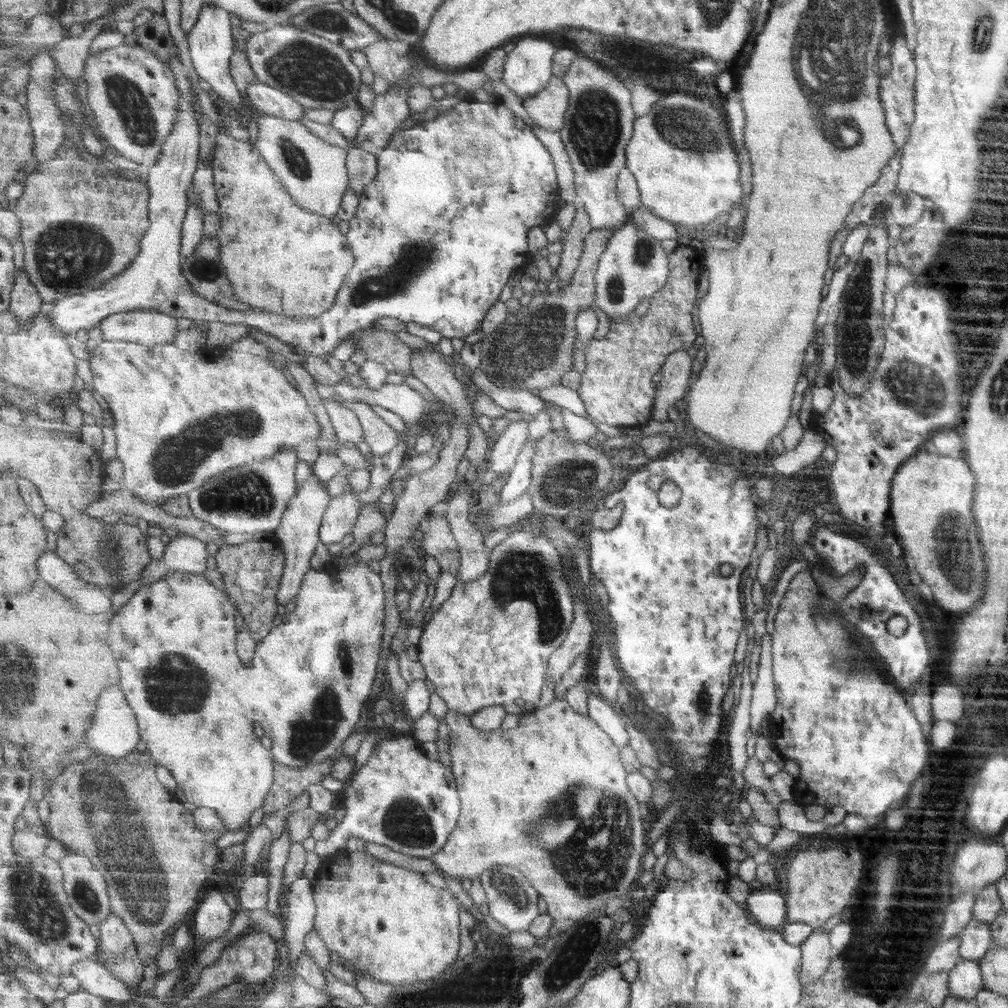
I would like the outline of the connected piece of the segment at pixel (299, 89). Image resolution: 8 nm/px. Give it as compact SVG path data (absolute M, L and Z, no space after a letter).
M271 25L265 32L252 34L247 50L254 72L262 83L290 94L305 108L335 111L360 100L363 71L344 46L288 25Z

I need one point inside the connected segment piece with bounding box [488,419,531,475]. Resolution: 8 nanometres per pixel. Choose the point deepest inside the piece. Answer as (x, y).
(504, 456)

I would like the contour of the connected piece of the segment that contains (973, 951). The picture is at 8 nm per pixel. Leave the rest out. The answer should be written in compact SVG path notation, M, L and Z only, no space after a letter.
M970 920L960 933L959 955L963 960L980 960L991 949L993 944L989 924Z

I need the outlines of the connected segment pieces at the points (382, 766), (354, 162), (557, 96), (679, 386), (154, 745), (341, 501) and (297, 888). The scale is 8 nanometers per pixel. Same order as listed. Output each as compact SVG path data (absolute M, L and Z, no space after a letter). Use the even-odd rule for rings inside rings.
M392 734L390 739L376 745L366 765L353 772L342 796L341 806L346 808L347 814L343 822L331 831L328 839L319 841L315 851L326 860L332 854L338 854L342 848L348 848L349 840L354 837L384 844L409 856L432 859L451 840L452 833L458 828L463 814L463 800L458 785L450 767L426 755L422 741L413 735L398 737Z
M356 145L348 149L348 152L351 188L362 195L366 187L379 175L378 155L360 150Z
M558 76L535 97L525 100L530 116L542 128L561 132L567 125L567 112L572 101L570 88Z
M677 350L671 354L663 368L663 378L658 386L654 419L666 424L670 421L670 408L689 396L694 358L687 350Z
M368 561L356 562L353 566L347 566L346 569L341 570L320 570L312 569L311 572L306 576L303 582L302 590L299 592L299 595L296 598L297 607L295 611L289 616L288 619L285 619L284 623L280 626L274 626L273 633L264 638L264 641L259 642L258 646L258 656L255 657L252 665L247 665L241 656L239 655L238 643L239 643L239 633L238 628L236 628L236 610L234 609L234 602L229 597L229 594L226 590L218 589L218 586L214 586L205 574L196 574L196 573L184 573L184 571L172 571L168 577L160 582L155 582L152 584L142 584L142 582L134 582L130 588L126 588L124 592L118 592L114 596L114 611L113 621L112 621L112 637L111 645L115 651L116 658L119 662L119 667L121 670L122 680L121 686L124 686L124 692L127 694L128 700L135 711L139 716L140 728L143 740L147 743L148 750L154 755L154 758L157 760L158 765L168 766L172 770L172 774L176 776L176 780L181 788L181 796L184 800L188 800L191 803L194 803L198 807L208 807L214 810L217 810L221 817L225 820L225 825L229 832L234 831L235 833L244 828L244 824L249 822L252 818L252 814L256 812L256 808L262 808L272 786L274 786L274 762L280 761L282 764L292 766L294 768L310 768L313 764L320 764L330 760L332 757L336 757L341 751L345 742L356 732L356 724L362 720L362 712L364 712L364 706L366 706L374 692L374 682L376 682L376 674L378 674L378 664L380 664L380 658L382 658L382 644L384 644L384 630L386 630L386 619L387 619L387 591L385 590L385 584L383 581L383 576L380 573L376 573L370 566ZM257 723L262 724L266 729L267 736L273 741L273 748L265 748L262 743L260 743L260 738L256 732Z
M352 490L333 498L328 516L322 522L320 542L329 547L334 543L342 543L348 534L354 532L366 504L362 501L362 495Z
M308 877L296 880L289 894L290 912L287 916L287 941L294 971L299 958L307 952L307 936L315 930L318 905L315 899L315 885Z

